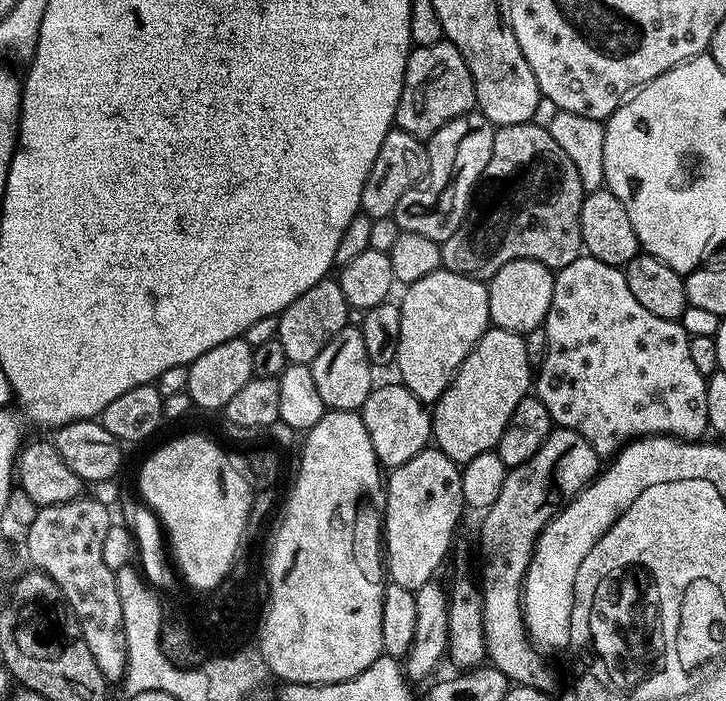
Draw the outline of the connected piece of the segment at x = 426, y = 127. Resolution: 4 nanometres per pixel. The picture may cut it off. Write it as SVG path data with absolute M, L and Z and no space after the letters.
M447 39L434 46L413 47L408 53L400 101L396 107L395 127L421 138L430 138L454 118L476 108L476 91L462 54Z

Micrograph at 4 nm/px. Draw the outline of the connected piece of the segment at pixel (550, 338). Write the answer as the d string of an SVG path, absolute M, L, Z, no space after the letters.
M582 254L577 260L570 262L570 266L559 269L555 273L555 278L556 298L550 302L550 310L542 325L546 330L546 342L548 343L546 358L539 364L538 371L534 376L534 395L542 402L542 406L546 406L546 410L550 410L553 425L569 428L582 434L582 438L586 438L586 442L590 442L592 449L601 458L615 456L624 445L629 444L631 440L639 440L641 436L672 436L675 440L699 441L703 437L700 435L709 431L706 412L708 381L698 370L698 366L694 366L694 362L690 358L690 337L679 320L667 320L658 318L658 314L650 314L650 310L646 310L646 306L642 306L642 302L638 302L638 298L634 298L630 286L626 286L623 271L606 262L598 262L598 258L593 256Z

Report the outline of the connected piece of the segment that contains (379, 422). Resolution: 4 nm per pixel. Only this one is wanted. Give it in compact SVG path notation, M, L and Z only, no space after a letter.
M399 382L373 387L359 413L364 420L366 434L370 434L370 446L374 446L376 459L385 469L391 470L410 462L410 458L429 447L432 440L429 409L424 401Z

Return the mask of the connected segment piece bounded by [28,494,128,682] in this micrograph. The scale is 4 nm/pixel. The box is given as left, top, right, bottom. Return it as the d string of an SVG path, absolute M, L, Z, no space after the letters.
M88 494L81 495L79 500L71 500L70 502L62 502L61 504L51 504L37 511L37 516L28 524L28 556L32 559L31 567L38 572L44 572L58 586L58 590L62 590L64 600L72 613L76 615L76 621L80 624L80 629L84 635L86 646L90 646L90 654L94 654L94 662L98 662L98 670L102 670L105 680L109 682L120 682L124 679L124 671L126 670L126 662L128 655L126 654L126 626L122 622L122 598L118 598L118 582L116 574L110 570L110 566L106 566L102 555L102 541L106 539L106 530L110 530L110 526L114 523L114 516L108 513L108 508L100 500L91 500Z

